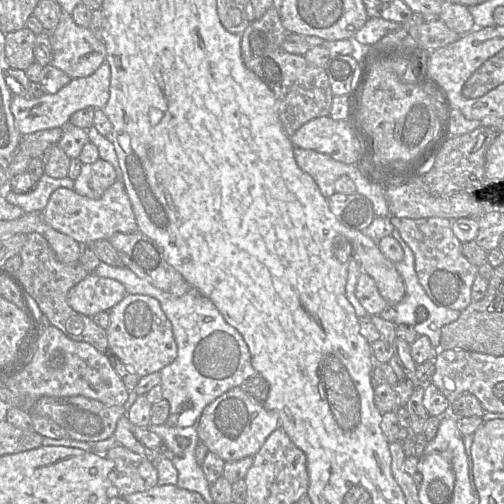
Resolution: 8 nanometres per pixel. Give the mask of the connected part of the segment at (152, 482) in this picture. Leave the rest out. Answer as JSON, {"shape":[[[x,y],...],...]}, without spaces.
{"shape":[[[120,444],[110,449],[106,457],[115,463],[115,468],[109,473],[109,480],[118,496],[144,492],[158,485],[156,464],[145,457]]]}

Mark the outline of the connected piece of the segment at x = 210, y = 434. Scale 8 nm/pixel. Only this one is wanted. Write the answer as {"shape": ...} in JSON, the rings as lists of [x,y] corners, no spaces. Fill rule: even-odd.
{"shape":[[[234,387],[205,407],[198,425],[198,438],[210,452],[225,462],[237,461],[249,456],[254,457],[268,436],[279,426],[280,419],[277,412],[267,411],[263,404],[248,396],[241,387]]]}

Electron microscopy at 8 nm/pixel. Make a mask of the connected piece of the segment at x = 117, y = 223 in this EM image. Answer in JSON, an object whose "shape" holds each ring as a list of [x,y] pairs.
{"shape":[[[117,179],[99,199],[79,195],[74,189],[56,189],[44,209],[44,223],[81,245],[108,240],[116,233],[133,233],[138,229],[131,201],[121,179]]]}

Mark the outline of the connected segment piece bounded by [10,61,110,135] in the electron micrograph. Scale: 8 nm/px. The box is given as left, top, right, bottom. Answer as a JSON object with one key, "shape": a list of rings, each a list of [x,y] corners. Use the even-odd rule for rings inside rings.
{"shape":[[[105,61],[94,73],[87,77],[71,79],[55,94],[47,94],[38,98],[25,98],[13,95],[10,110],[14,122],[21,135],[40,130],[64,127],[69,125],[71,115],[85,108],[103,109],[110,96],[110,66]]]}

